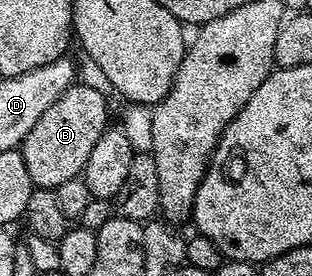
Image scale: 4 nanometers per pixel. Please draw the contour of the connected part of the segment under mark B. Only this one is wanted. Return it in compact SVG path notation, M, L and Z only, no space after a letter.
M76 82L56 99L38 122L34 122L19 152L35 187L55 190L62 182L70 182L70 178L81 175L94 142L109 127L107 100L105 93Z

